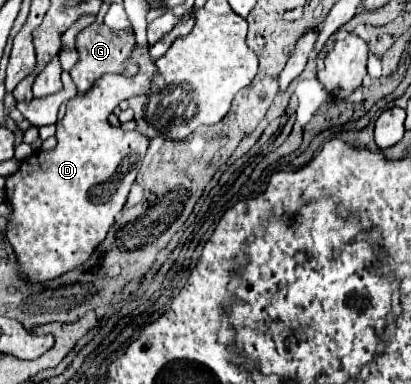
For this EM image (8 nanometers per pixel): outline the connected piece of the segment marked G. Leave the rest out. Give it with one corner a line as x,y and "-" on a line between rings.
95,22
95,24
83,28
77,34
77,40
75,40
75,50
79,54
79,62
71,68
71,78
77,84
77,90
79,92
89,90
89,86
93,86
93,82
97,78
101,78
103,74
107,74
107,72
111,72
111,74
123,74
123,72
129,74
127,62
129,62
135,48
137,48
137,42
135,42
135,34
131,30
113,32
103,22
101,24

